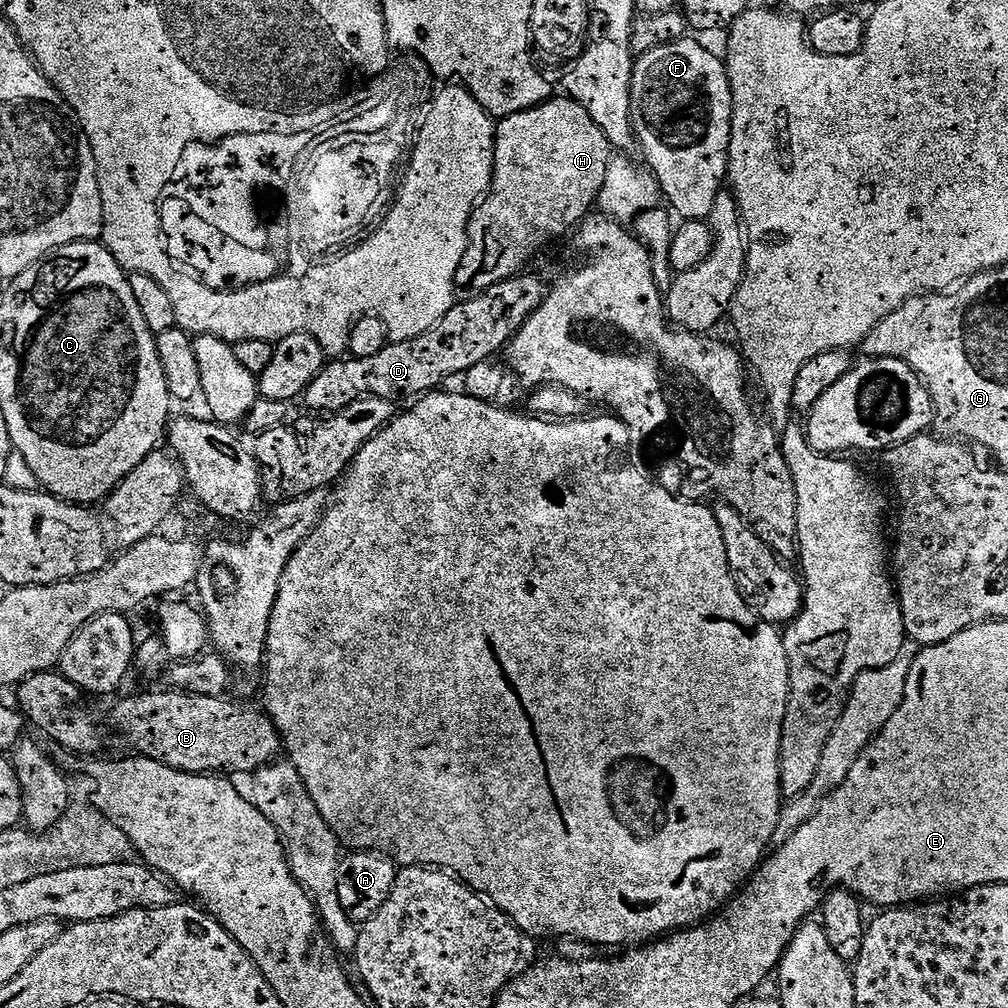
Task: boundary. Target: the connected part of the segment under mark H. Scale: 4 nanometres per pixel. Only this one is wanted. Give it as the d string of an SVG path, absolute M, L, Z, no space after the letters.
M549 98L534 108L503 117L496 124L495 163L508 166L514 160L552 160L548 172L556 180L556 208L560 208L560 220L556 224L568 224L575 229L581 223L576 216L584 220L580 208L584 204L592 208L597 203L614 149L577 100L556 99Z

